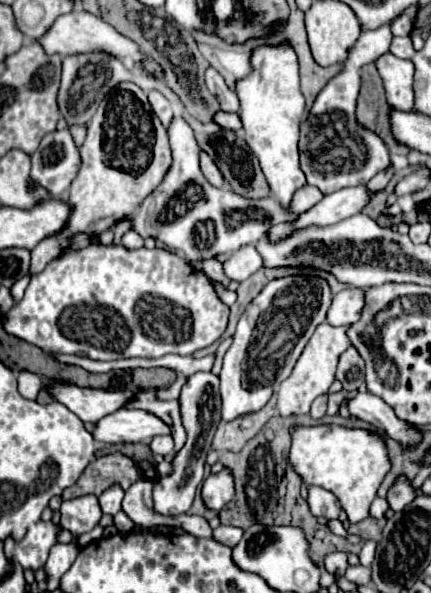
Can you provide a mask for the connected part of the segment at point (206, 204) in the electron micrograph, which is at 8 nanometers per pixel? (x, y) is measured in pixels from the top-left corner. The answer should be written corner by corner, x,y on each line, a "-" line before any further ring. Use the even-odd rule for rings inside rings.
174,115
168,135
174,163
160,187
148,195
132,215
134,231
138,231
144,239
150,235
160,239
168,249
182,251
190,261
206,261
222,253
234,253
242,245
254,245
272,225
296,217
284,213
284,209
272,197
252,201
234,195
230,189
218,189
212,183
206,183
206,177
198,165
200,147
194,139
192,127
182,115
-
250,209
258,209
258,219
248,215

